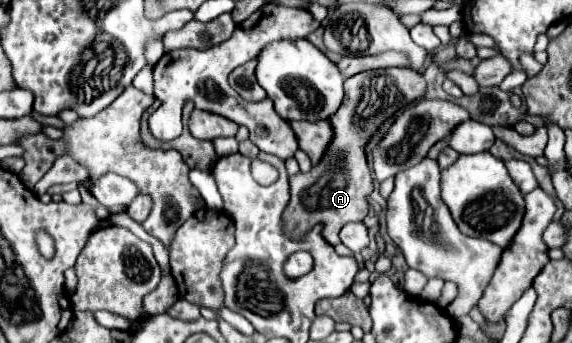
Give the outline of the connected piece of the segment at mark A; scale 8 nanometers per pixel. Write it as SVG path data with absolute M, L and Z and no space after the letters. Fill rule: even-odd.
M382 68L360 72L344 82L346 100L342 108L330 118L334 128L334 140L326 152L326 158L314 166L308 174L298 172L290 178L290 204L284 210L284 230L288 236L298 238L306 234L314 224L322 224L322 236L336 246L338 232L348 222L362 222L368 214L368 196L372 192L372 176L364 156L366 140L376 132L376 128L408 106L410 102L418 100L426 92L426 82L422 74L410 68ZM378 76L378 98L364 98L366 84Z

